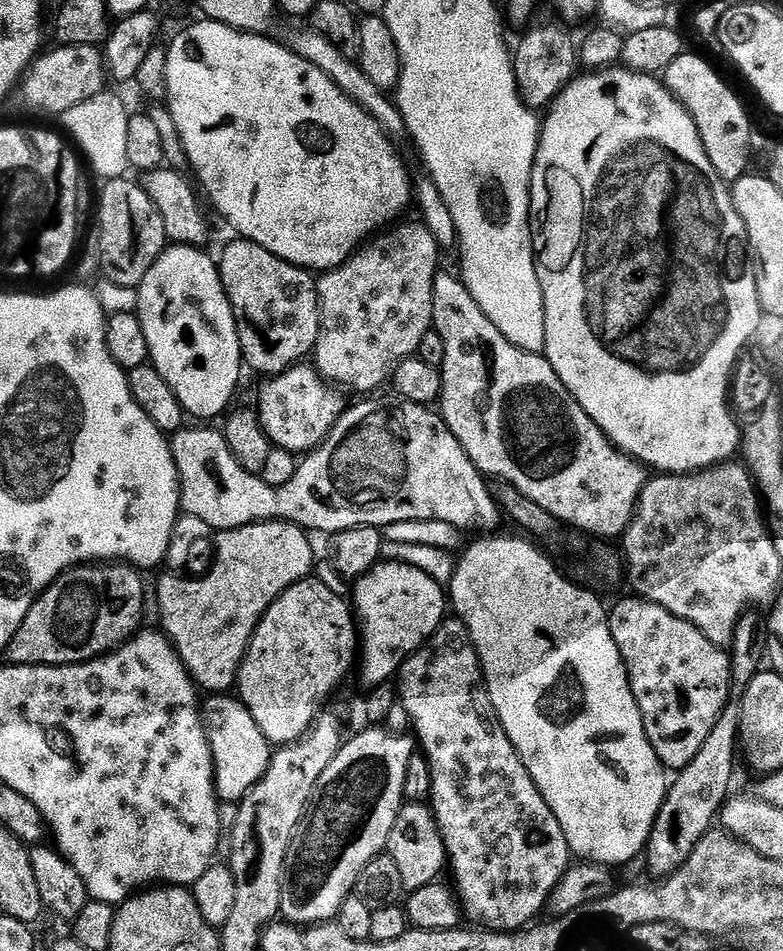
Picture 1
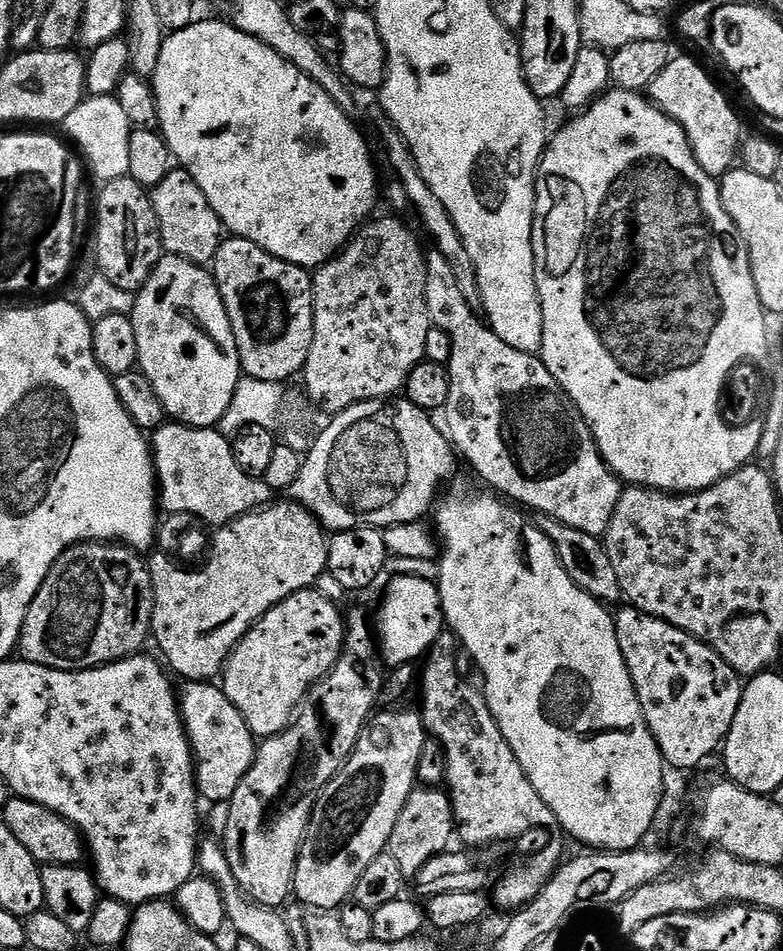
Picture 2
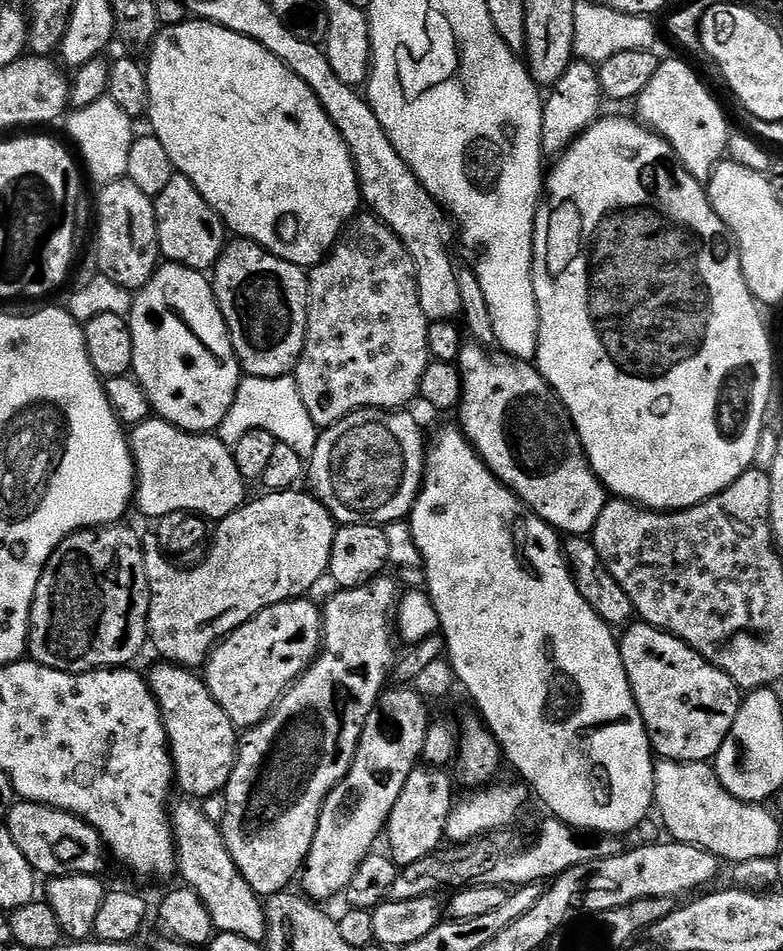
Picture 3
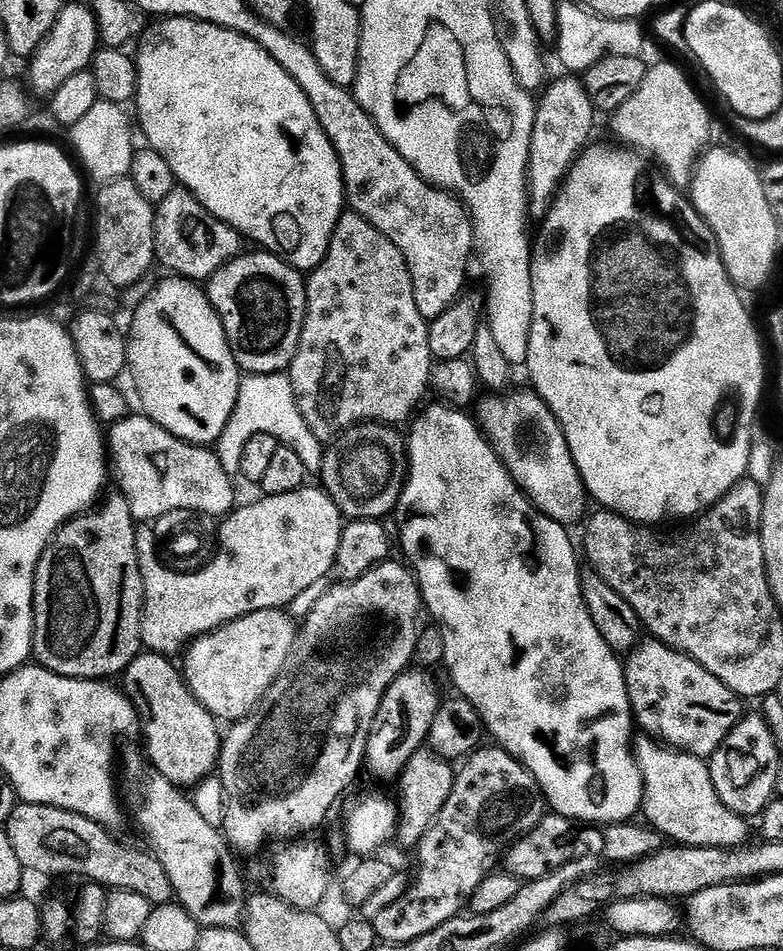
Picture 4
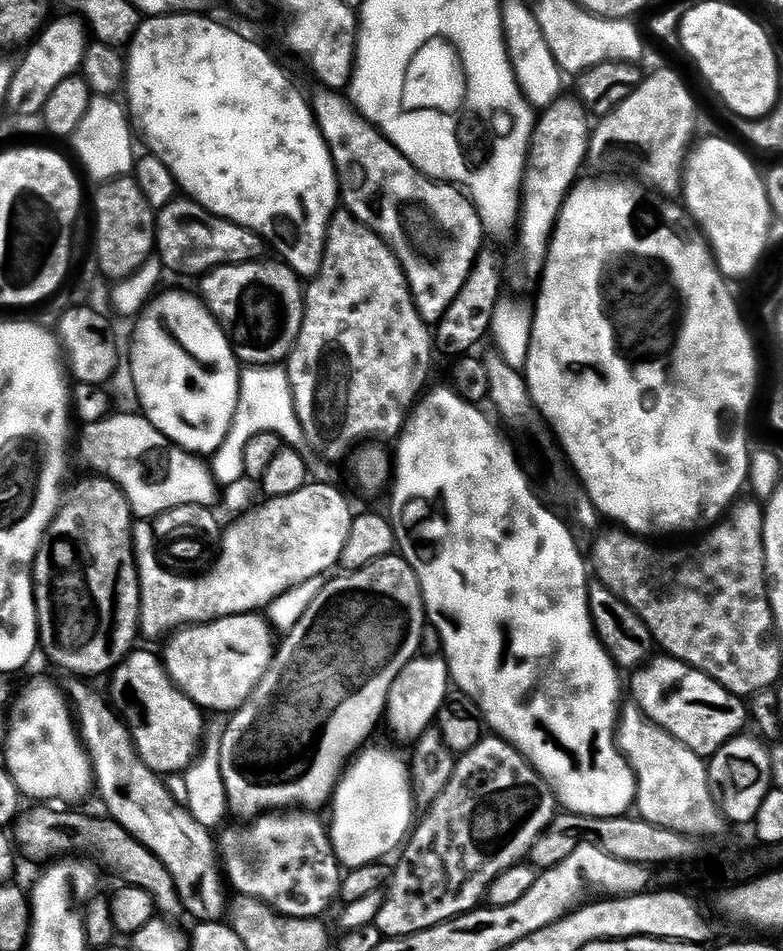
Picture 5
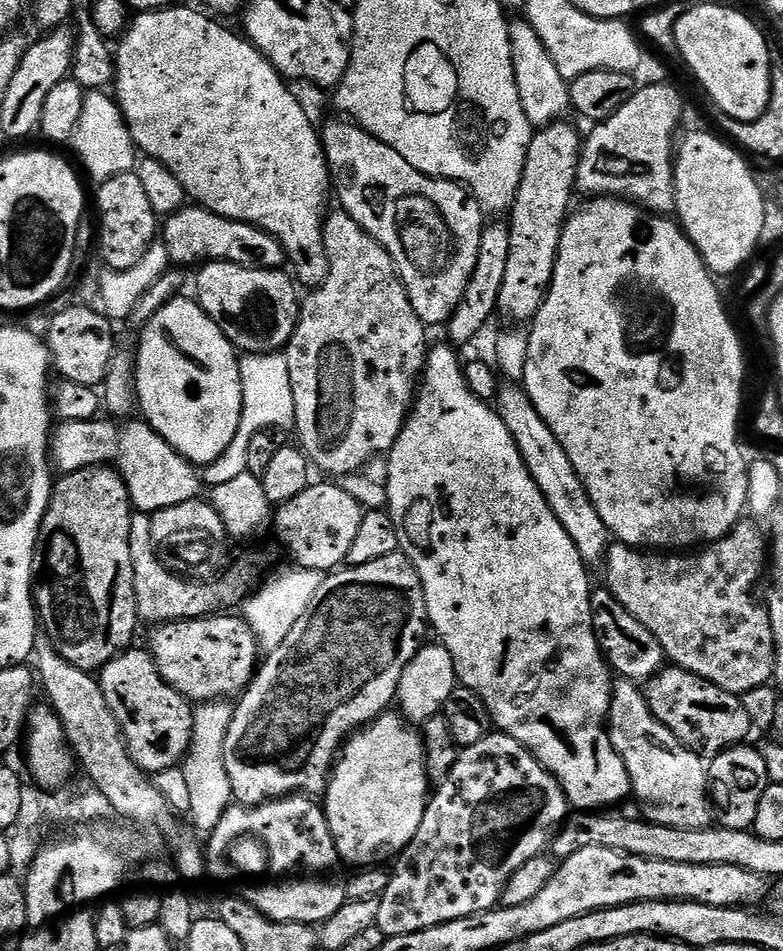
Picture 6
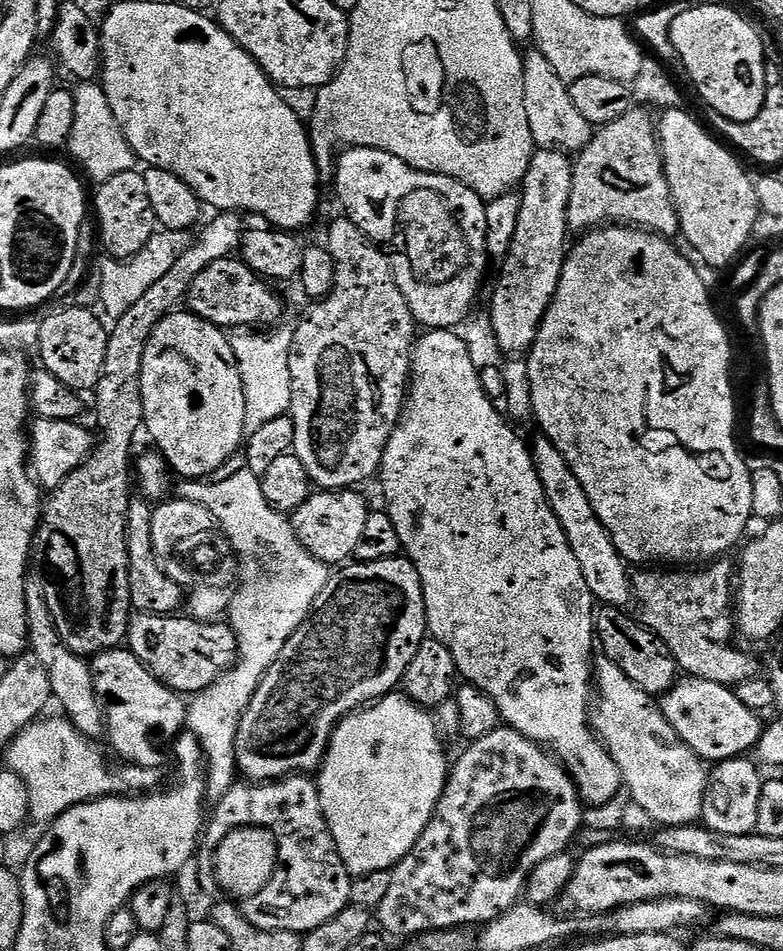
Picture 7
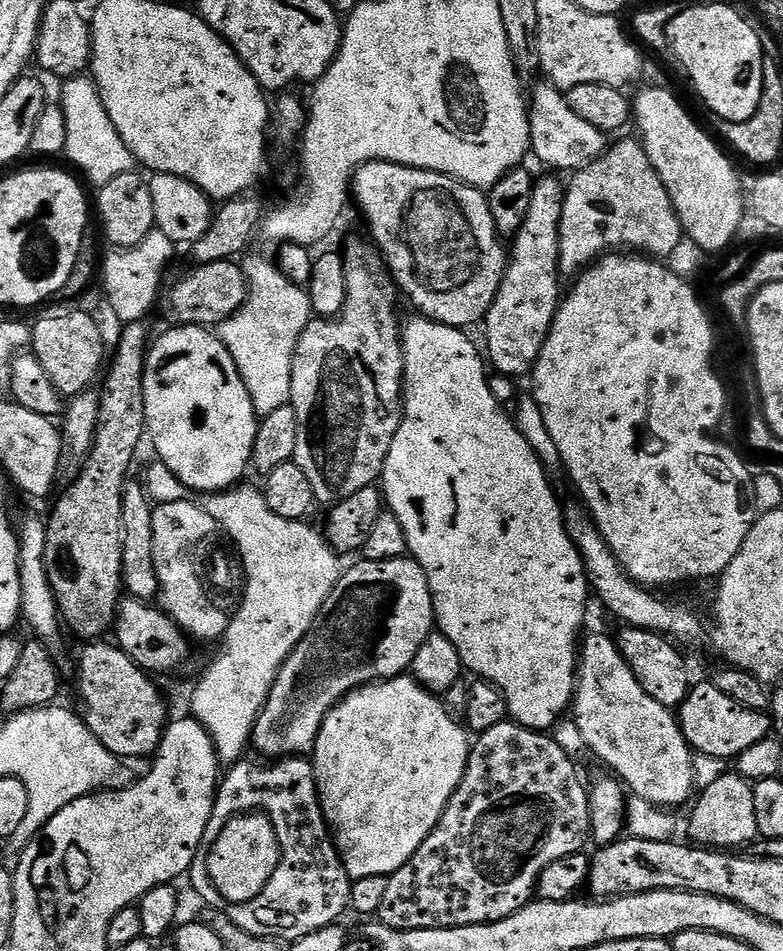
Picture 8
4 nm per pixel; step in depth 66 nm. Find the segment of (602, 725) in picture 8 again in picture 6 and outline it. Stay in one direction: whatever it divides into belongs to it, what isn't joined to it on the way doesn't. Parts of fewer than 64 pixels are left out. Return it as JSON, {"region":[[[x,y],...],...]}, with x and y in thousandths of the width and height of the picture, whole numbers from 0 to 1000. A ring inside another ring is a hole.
{"region":[[[796,713],[788,714],[785,716],[784,722],[782,725],[782,748],[779,750],[779,773],[782,775],[782,783],[788,793],[797,798],[797,804],[802,811],[802,817],[807,820],[807,833],[810,834],[811,840],[816,842],[820,846],[820,854],[826,861],[831,862],[834,866],[844,866],[845,869],[861,869],[862,871],[870,871],[871,873],[891,873],[893,871],[905,870],[911,865],[912,856],[909,860],[909,854],[912,855],[912,845],[907,840],[907,817],[905,809],[902,807],[900,800],[895,796],[890,795],[883,787],[877,787],[874,781],[863,775],[863,773],[857,770],[851,763],[845,763],[845,759],[840,759],[840,755],[830,747],[828,737],[825,735],[824,729],[817,728],[811,718],[805,715],[798,715]]]}

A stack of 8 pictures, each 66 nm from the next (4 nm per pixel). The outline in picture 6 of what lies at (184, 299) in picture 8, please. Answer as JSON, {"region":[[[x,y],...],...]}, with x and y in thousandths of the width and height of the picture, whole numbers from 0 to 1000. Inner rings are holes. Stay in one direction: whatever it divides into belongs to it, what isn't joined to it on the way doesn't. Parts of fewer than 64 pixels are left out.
{"region":[[[267,275],[252,286],[255,287],[250,290],[249,314],[268,335],[286,348],[298,366],[319,374],[340,374],[367,367],[383,341],[386,323],[386,311],[378,308],[379,295],[367,285],[355,282],[305,282],[290,275]]]}

